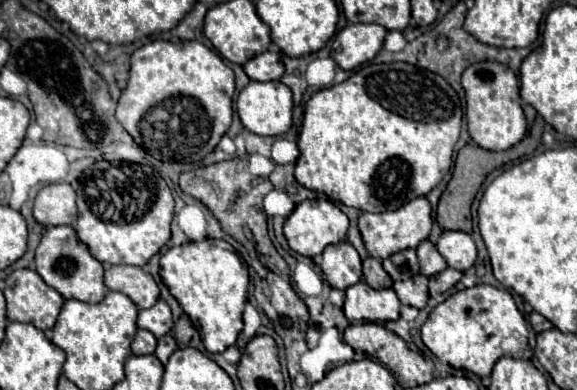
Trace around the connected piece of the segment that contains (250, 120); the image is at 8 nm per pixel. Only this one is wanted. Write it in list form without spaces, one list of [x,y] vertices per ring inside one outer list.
[[[250,81],[238,95],[236,111],[242,125],[256,135],[284,135],[292,127],[292,91],[280,81]]]

